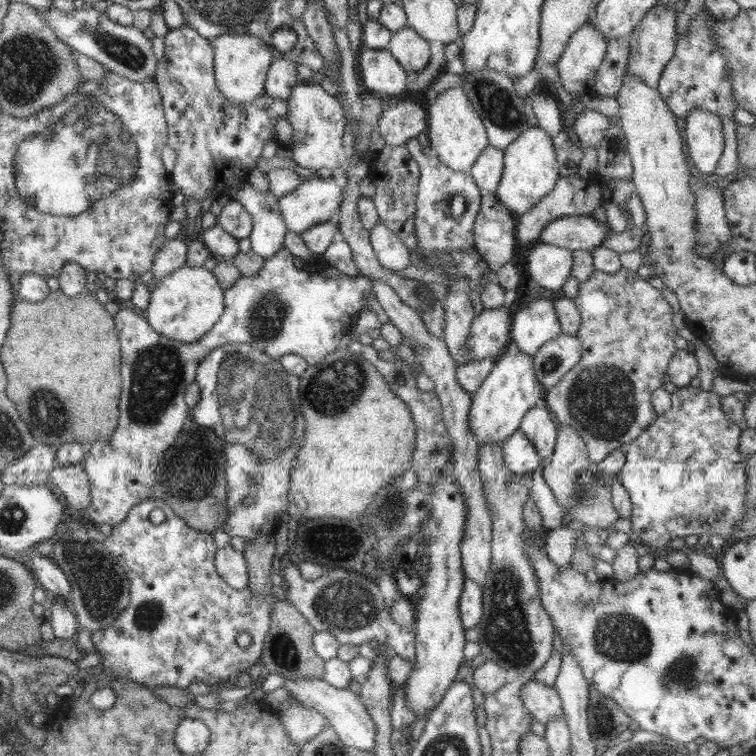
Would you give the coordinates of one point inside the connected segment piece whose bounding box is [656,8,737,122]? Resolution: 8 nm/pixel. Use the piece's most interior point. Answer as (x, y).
(697, 77)

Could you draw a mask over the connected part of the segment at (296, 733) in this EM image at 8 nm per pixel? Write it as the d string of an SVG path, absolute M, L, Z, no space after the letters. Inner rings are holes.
M292 703L290 708L279 710L278 713L287 735L296 744L304 744L322 732L323 728L330 727L323 714L303 704Z

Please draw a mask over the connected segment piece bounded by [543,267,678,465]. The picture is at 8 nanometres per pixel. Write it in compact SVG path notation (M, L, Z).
M620 268L616 274L608 274L600 270L594 270L594 274L586 280L586 282L579 283L579 289L577 290L576 296L573 296L573 303L577 310L580 311L581 325L579 326L579 331L577 332L577 337L582 343L582 356L580 357L579 363L575 364L561 379L559 384L554 385L551 389L547 390L544 395L544 405L550 406L551 414L554 418L558 420L559 424L564 424L566 426L574 427L574 430L579 433L580 438L586 445L586 450L589 456L590 462L593 464L600 463L613 450L618 448L625 448L629 442L636 440L640 434L644 432L645 428L648 428L657 419L657 414L654 412L654 407L652 406L652 392L657 388L660 388L663 384L662 376L667 374L667 368L672 357L678 352L676 348L674 337L676 334L676 327L672 323L672 318L674 318L674 313L672 312L672 307L668 305L666 300L662 298L662 291L658 291L656 287L653 287L640 277L636 272L627 270L626 268Z

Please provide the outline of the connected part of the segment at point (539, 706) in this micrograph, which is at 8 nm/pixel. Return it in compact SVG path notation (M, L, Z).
M530 679L523 684L521 699L526 710L542 724L547 725L557 716L564 717L562 701L554 687Z

